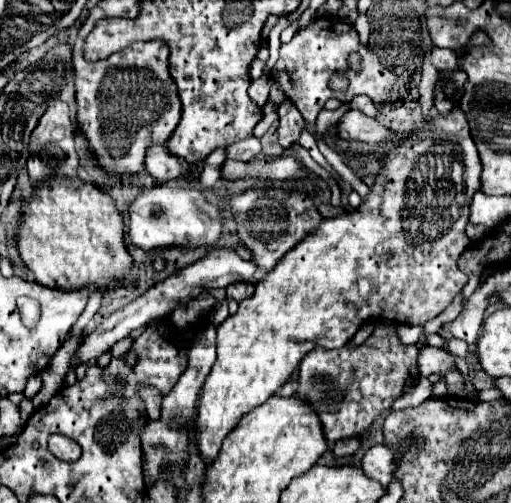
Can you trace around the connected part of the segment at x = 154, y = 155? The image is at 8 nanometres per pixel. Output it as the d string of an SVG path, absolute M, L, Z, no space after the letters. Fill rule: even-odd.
M161 144L149 146L147 156L145 156L145 168L157 182L167 182L167 180L179 178L183 174L181 160L177 156L169 154L169 150Z

